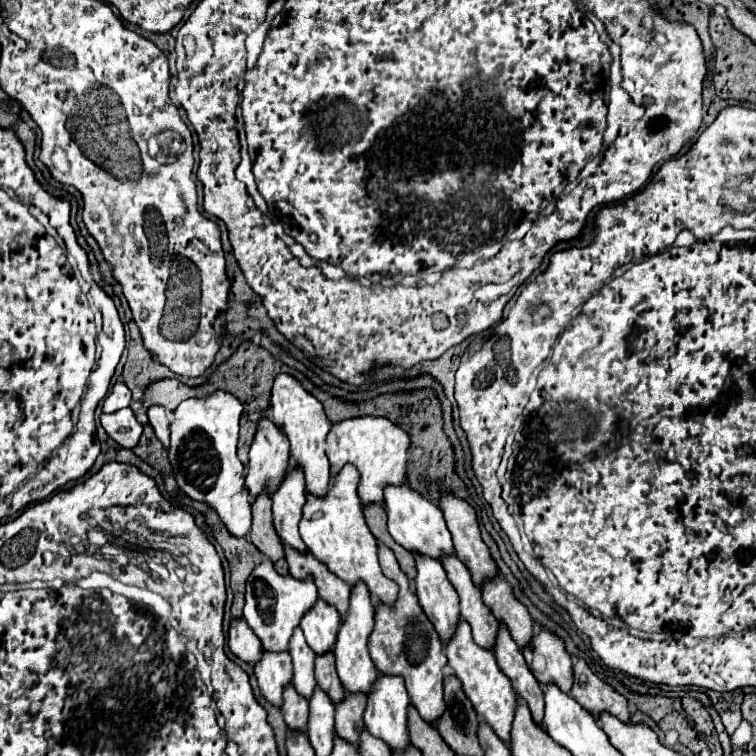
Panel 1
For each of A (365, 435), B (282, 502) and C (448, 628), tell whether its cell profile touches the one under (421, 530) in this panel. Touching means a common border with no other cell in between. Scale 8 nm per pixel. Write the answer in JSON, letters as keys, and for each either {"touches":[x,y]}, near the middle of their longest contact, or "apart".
{"A":{"touches":[391,485]},"B":"apart","C":{"touches":[428,556]}}

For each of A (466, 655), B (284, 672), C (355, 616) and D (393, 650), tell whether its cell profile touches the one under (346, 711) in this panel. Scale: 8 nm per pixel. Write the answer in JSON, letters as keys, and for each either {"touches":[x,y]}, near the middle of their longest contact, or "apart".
{"A":"apart","B":"apart","C":{"touches":[357,691]},"D":"apart"}

